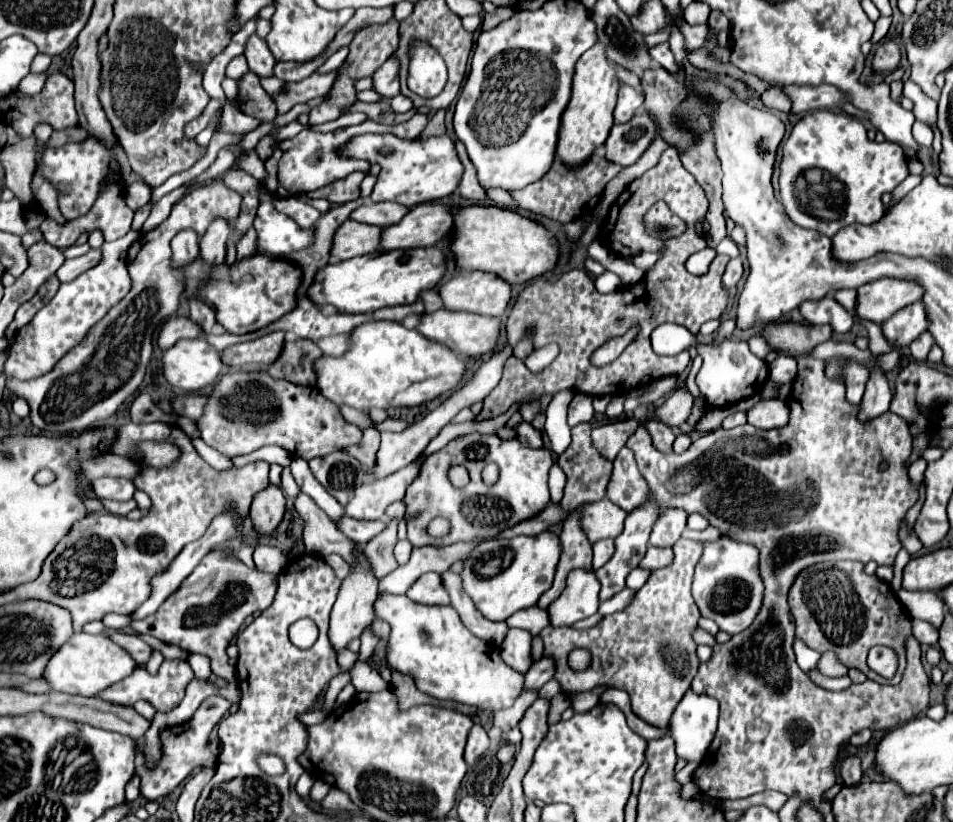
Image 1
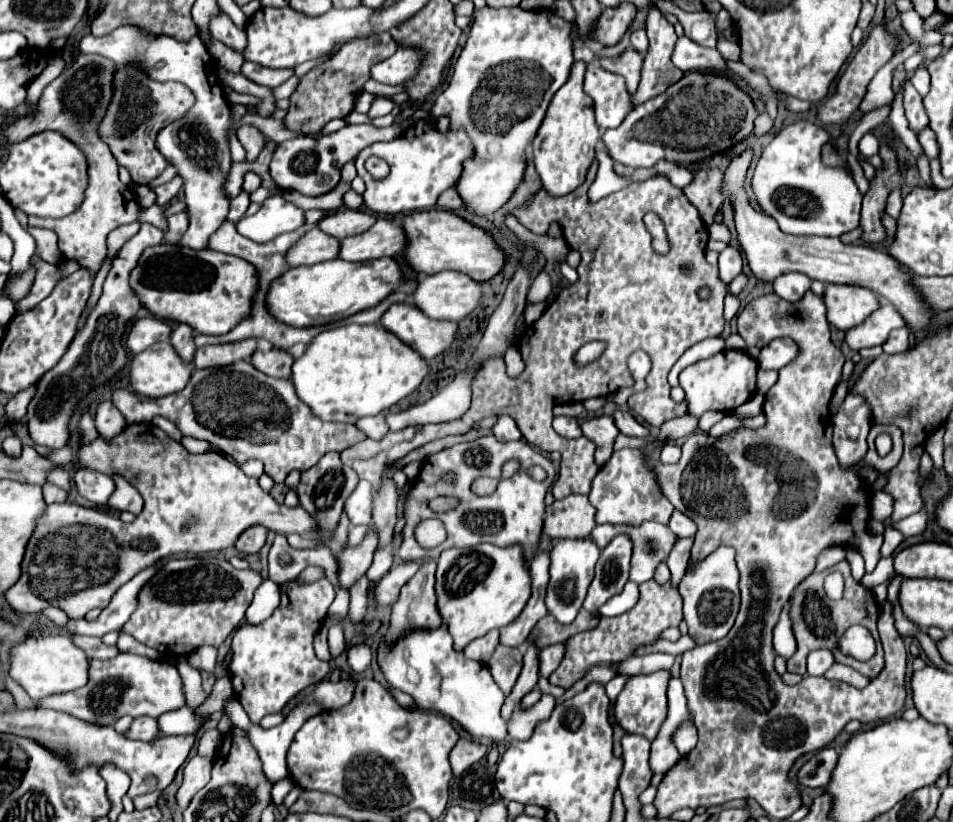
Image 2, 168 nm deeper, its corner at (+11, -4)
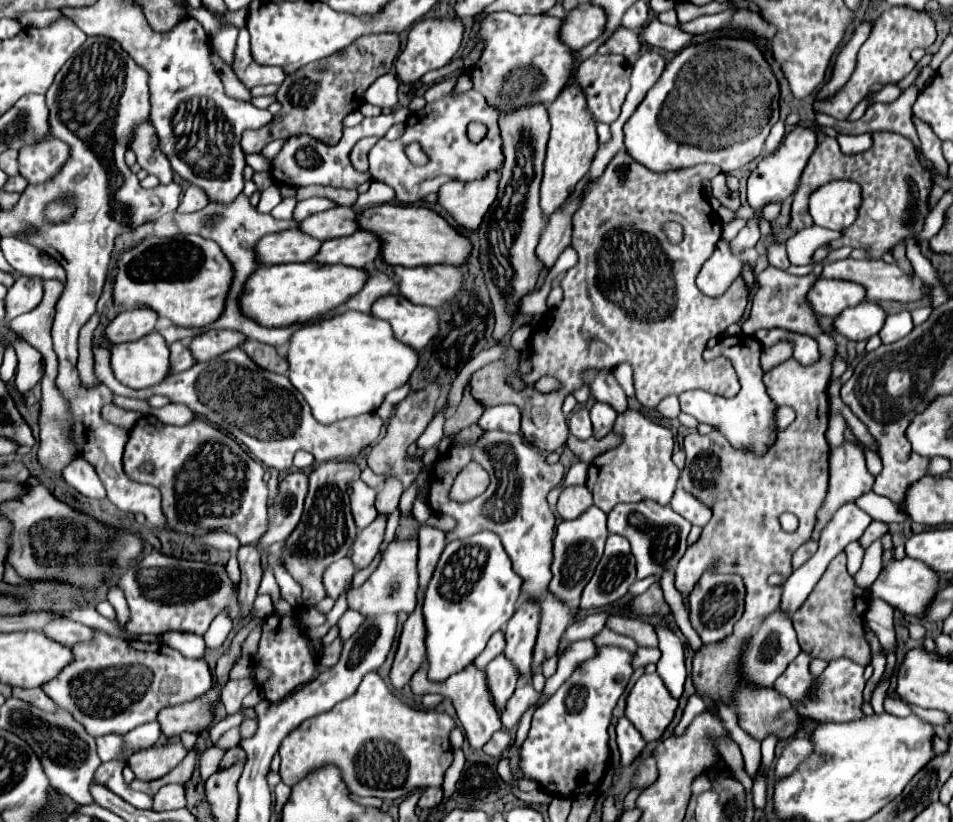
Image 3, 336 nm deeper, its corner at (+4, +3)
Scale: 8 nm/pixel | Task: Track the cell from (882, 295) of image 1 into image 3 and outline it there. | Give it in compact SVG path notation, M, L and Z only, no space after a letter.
M819 278L807 294L813 310L821 316L839 316L845 308L857 306L867 300L867 292L861 284L849 280L829 280Z

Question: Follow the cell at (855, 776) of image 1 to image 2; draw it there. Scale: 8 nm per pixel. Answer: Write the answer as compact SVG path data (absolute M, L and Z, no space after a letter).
M830 747L816 751L806 761L806 765L802 765L802 769L798 771L796 775L798 783L804 787L824 787L830 781L832 769L836 767L836 759L838 759L838 753Z

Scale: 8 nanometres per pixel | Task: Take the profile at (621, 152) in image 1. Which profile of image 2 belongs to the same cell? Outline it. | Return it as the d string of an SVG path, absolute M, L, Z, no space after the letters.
M688 71L682 75L680 81L670 85L664 93L634 107L626 115L626 119L620 123L618 129L608 129L604 133L602 141L606 143L610 157L628 169L638 169L638 167L648 169L648 167L654 167L660 159L678 163L678 165L680 163L692 165L692 163L704 161L716 153L726 153L732 147L736 147L740 141L750 137L754 131L756 117L758 117L758 111L754 107L752 97L744 89L740 89L738 83L732 81L732 77L718 73L718 71L708 71L708 73Z

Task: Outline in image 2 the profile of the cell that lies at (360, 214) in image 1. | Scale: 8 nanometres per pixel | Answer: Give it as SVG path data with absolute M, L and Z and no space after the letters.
M340 209L336 213L326 215L318 227L320 231L336 237L336 239L344 239L350 235L358 235L364 233L366 229L370 229L374 225L374 217L366 211L354 211L354 209Z

